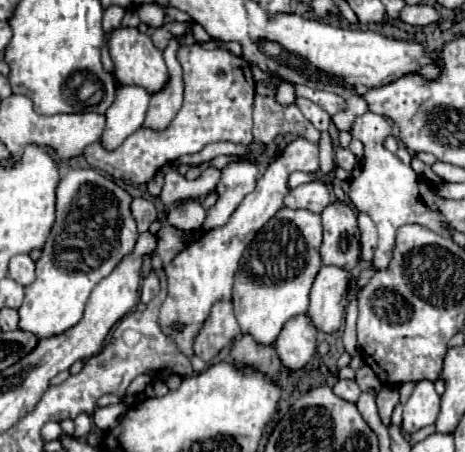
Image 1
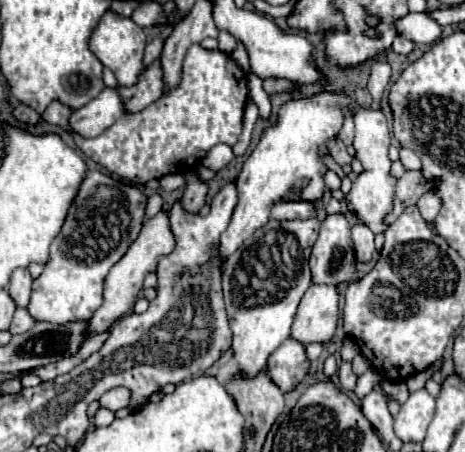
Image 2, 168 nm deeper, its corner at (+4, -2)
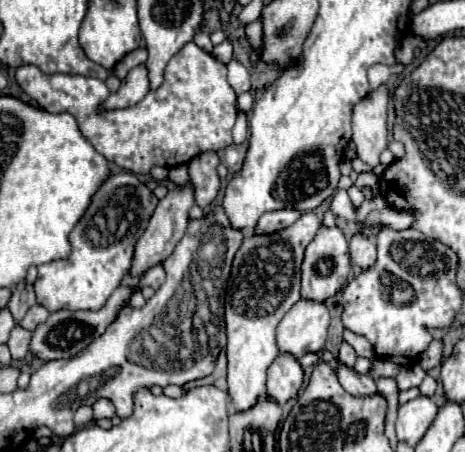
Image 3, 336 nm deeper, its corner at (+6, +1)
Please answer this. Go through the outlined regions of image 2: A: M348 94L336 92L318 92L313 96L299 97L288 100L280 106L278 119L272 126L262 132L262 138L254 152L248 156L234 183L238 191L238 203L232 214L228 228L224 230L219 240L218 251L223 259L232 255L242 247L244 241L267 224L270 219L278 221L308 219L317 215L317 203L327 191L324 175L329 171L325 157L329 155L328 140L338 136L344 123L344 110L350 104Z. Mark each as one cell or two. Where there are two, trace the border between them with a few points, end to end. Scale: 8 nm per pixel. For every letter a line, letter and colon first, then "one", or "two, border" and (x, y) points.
A: two, border (314, 203), (311, 200), (279, 201), (269, 212), (271, 218)

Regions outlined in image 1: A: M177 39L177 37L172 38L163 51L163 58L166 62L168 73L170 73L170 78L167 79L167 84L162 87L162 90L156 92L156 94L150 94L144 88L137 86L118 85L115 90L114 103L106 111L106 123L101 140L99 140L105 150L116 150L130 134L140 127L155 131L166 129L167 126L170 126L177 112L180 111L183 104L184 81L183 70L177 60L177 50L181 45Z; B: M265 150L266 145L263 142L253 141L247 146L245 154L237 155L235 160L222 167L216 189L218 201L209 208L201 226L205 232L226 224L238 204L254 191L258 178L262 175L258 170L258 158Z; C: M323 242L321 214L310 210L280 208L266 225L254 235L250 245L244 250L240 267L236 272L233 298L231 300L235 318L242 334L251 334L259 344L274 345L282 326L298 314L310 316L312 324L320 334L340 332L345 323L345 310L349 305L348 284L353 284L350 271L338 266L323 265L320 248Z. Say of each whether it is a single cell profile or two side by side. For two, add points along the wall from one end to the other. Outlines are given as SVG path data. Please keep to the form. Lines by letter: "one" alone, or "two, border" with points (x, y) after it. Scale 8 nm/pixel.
A: two, border (151, 94), (144, 120), (141, 123), (142, 126)
B: one
C: two, border (322, 264), (313, 279), (308, 294), (307, 312)

